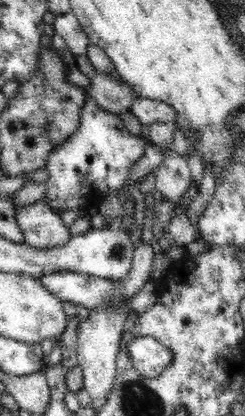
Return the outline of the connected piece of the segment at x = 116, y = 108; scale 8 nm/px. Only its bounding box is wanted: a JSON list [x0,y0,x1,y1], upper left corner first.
[85,71,133,117]

